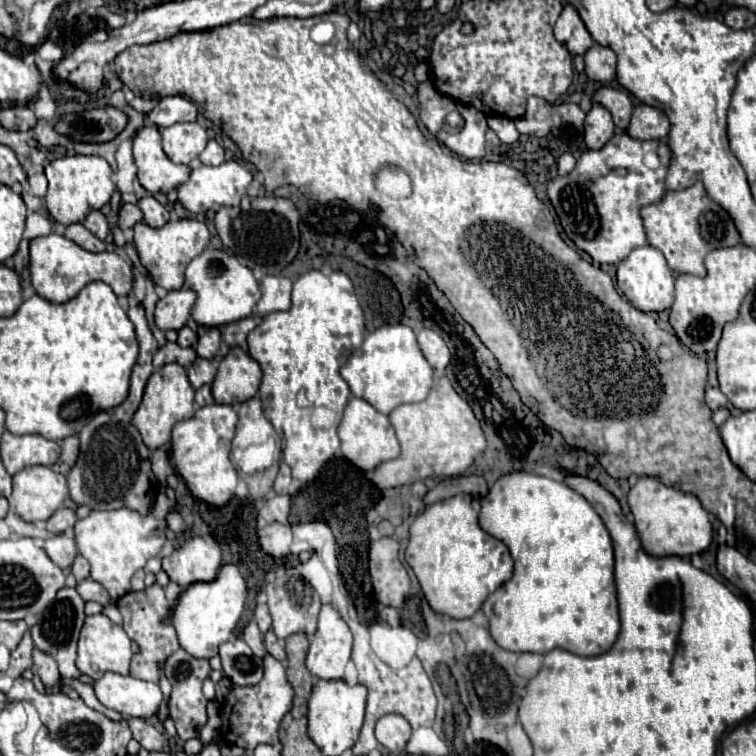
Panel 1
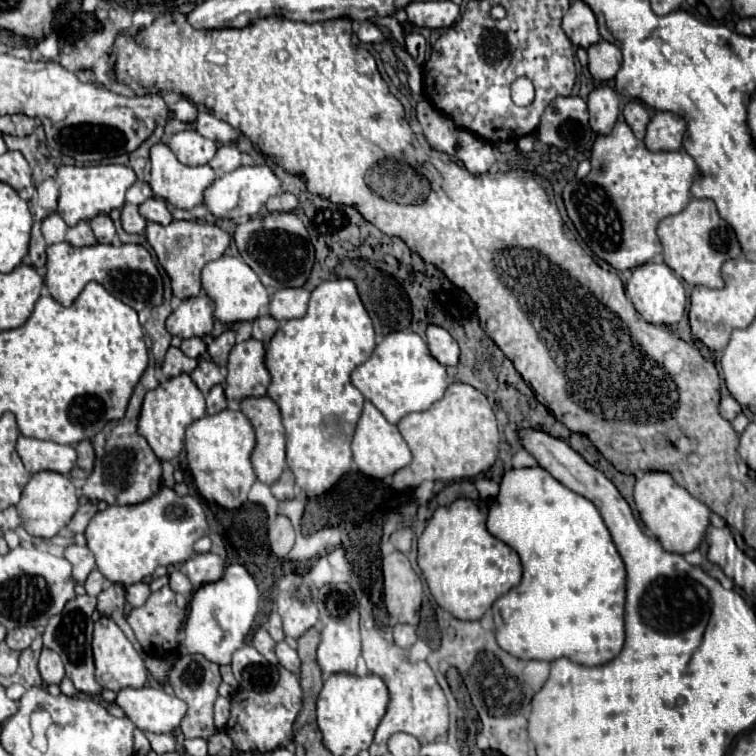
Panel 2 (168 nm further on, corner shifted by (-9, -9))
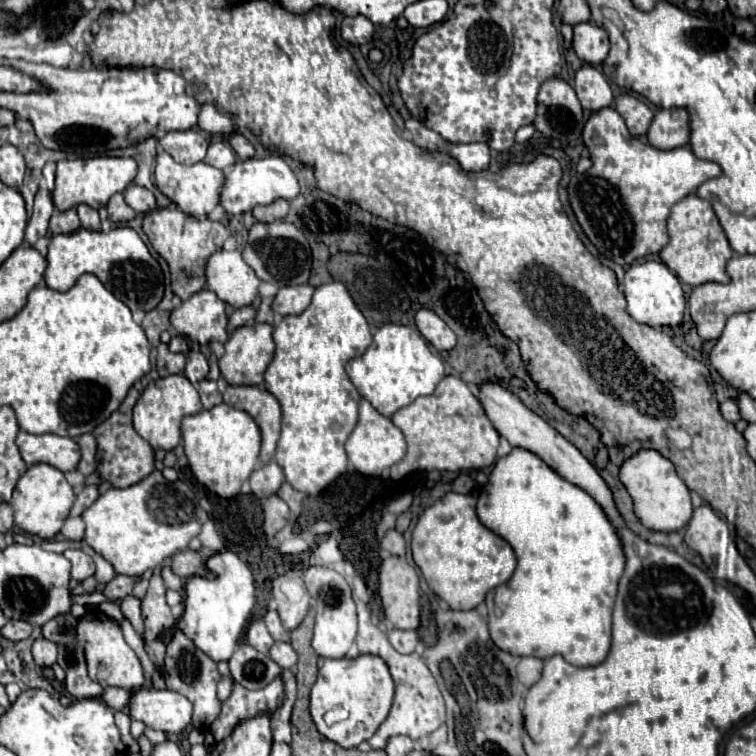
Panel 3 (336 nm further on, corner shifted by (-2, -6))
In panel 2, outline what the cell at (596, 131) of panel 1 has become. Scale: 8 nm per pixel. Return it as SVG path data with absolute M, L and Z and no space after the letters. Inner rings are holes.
M599 85L589 93L589 125L595 133L609 133L619 117L619 97L607 87Z

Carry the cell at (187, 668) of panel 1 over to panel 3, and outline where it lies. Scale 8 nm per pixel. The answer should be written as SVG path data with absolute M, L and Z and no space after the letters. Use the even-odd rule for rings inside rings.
M176 630L176 634L166 650L166 664L164 664L162 676L164 676L168 690L174 690L174 692L186 696L194 704L192 726L198 730L208 730L220 712L220 702L216 698L216 684L220 682L220 674L216 670L216 662L212 658L208 658L202 650L198 650L194 646L194 642L190 638L186 638L180 630Z

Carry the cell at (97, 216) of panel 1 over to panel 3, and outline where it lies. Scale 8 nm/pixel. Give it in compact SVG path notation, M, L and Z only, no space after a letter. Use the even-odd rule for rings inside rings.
M80 204L76 208L78 216L80 216L80 222L82 222L82 228L86 230L100 230L100 218L98 218L98 210L90 208L90 206L84 206Z

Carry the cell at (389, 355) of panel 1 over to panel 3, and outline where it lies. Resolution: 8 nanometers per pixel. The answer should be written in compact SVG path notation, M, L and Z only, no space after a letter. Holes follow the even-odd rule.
M384 324L376 332L370 348L346 364L346 374L356 386L358 394L372 402L372 406L376 406L376 410L380 410L380 414L386 418L412 404L418 396L432 394L436 384L446 376L442 360L432 354L422 334L400 324Z

